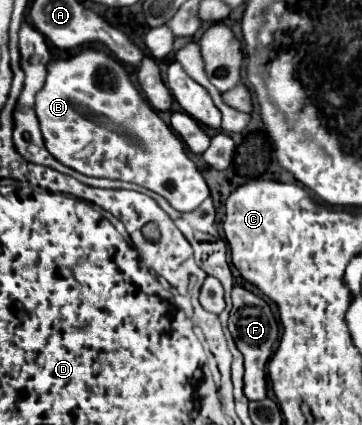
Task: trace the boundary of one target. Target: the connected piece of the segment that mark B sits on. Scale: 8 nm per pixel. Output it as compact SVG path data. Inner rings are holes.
M86 48L76 56L48 62L46 70L46 82L36 94L36 114L46 148L56 160L88 176L126 180L144 186L164 196L170 206L180 212L190 212L206 198L210 198L210 188L194 160L188 156L184 142L174 132L170 132L170 126L166 126L158 112L152 110L148 100L142 96L142 92L132 84L126 66L118 62L108 50ZM110 140L114 142L114 148L106 150Z

